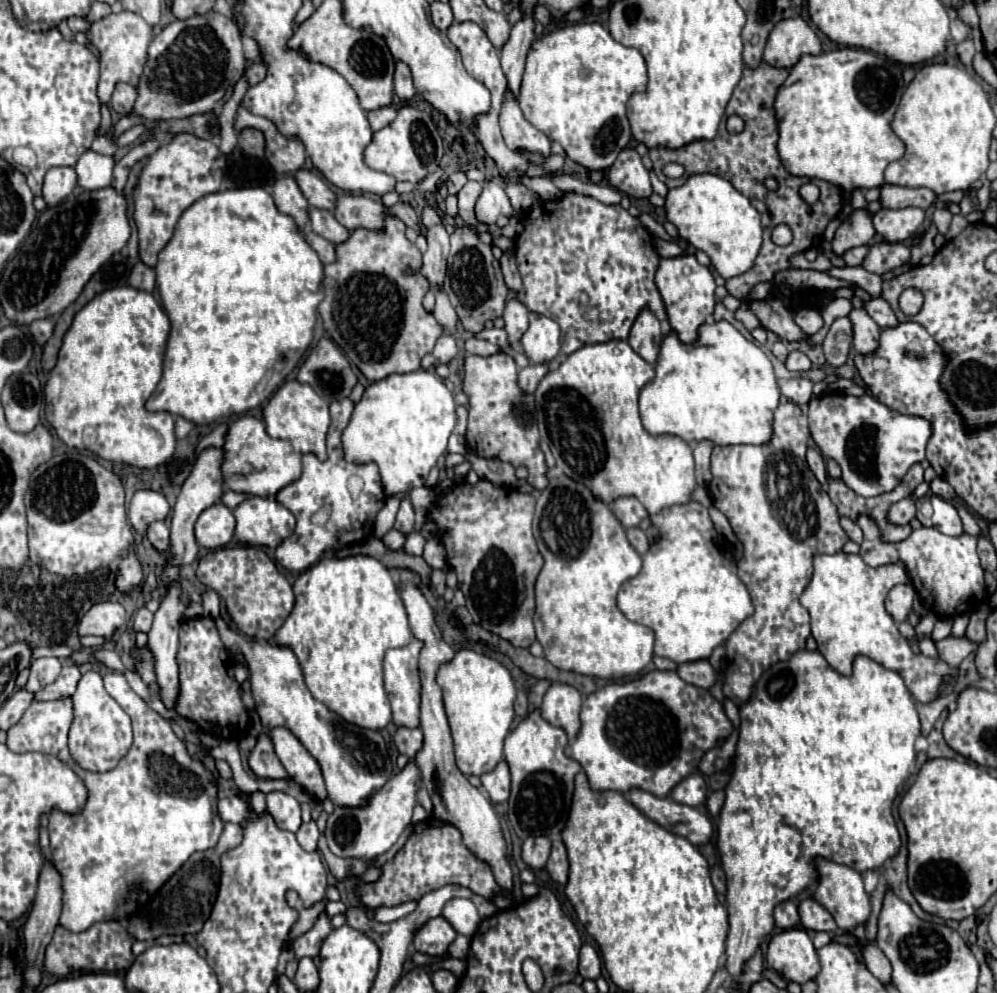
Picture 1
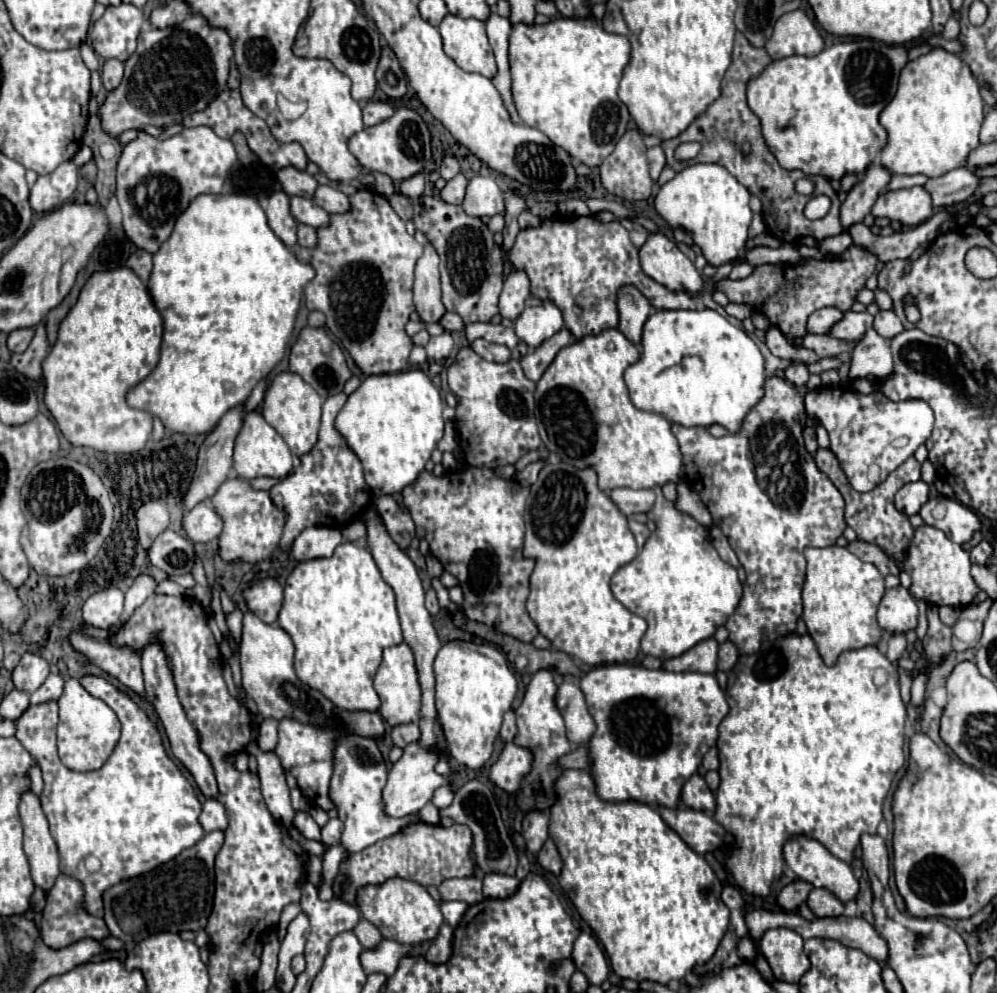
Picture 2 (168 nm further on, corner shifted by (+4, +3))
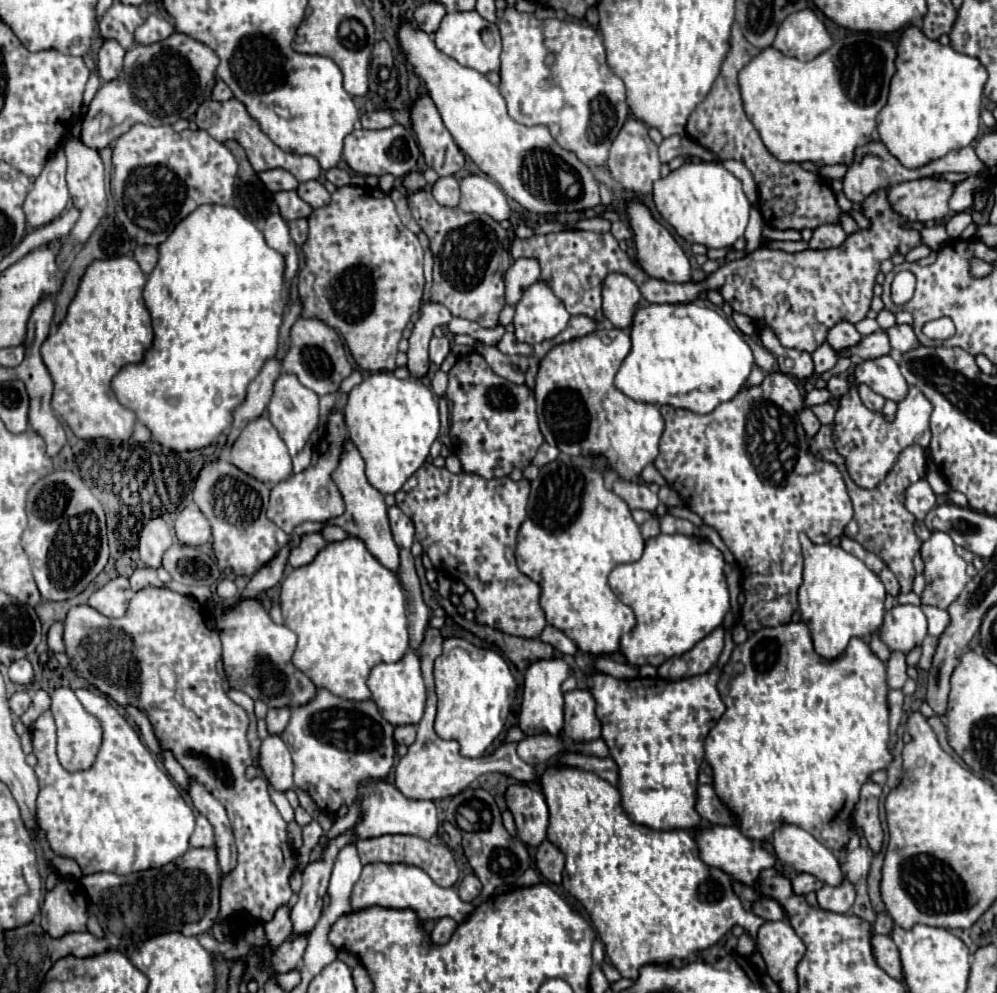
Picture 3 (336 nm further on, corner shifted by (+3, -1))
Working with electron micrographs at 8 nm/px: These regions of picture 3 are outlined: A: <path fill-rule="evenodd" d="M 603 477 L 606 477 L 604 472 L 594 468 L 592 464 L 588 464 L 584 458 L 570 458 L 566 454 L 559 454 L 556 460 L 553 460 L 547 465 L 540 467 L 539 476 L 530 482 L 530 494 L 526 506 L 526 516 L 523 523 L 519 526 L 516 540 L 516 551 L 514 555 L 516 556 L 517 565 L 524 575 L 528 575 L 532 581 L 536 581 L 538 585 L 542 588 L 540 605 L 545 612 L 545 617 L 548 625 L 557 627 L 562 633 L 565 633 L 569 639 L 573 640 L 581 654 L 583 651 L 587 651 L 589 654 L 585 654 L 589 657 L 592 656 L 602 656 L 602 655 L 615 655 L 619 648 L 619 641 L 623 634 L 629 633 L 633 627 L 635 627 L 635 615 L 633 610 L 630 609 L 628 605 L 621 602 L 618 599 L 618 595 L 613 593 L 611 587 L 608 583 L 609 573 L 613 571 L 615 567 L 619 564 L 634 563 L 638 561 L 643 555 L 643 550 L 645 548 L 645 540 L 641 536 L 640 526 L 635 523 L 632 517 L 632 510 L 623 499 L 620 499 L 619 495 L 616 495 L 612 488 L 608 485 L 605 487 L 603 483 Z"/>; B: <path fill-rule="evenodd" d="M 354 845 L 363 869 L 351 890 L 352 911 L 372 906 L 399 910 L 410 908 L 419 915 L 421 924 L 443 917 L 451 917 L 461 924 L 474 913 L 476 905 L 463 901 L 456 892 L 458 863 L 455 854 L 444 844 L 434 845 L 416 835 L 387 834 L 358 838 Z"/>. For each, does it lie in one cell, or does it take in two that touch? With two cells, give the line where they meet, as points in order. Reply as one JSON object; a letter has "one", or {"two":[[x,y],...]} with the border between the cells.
{"A":"one","B":{"two":[[363,865],[367,862],[379,861],[405,862],[422,868],[441,886],[454,887]]}}

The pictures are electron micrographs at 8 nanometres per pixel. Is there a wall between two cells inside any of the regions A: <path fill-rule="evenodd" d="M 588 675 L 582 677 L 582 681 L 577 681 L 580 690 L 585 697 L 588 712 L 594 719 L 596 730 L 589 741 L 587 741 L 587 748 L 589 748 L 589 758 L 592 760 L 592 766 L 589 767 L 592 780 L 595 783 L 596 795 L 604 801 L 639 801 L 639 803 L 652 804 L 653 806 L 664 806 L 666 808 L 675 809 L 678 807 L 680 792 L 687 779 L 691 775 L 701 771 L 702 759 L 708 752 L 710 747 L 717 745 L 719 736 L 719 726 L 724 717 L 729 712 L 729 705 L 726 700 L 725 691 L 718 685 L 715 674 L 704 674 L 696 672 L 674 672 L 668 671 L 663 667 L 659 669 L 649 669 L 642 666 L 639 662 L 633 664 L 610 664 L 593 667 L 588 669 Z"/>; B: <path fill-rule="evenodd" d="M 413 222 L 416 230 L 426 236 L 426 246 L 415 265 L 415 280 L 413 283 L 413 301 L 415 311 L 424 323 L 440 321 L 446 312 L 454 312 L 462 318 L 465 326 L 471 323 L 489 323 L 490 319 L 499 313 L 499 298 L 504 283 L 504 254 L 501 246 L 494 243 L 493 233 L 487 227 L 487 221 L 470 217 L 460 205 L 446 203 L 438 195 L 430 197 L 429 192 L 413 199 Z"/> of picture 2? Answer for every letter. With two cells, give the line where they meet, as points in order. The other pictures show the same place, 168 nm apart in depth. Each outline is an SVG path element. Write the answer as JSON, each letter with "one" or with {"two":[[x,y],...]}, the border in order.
{"A":"one","B":{"two":[[428,242],[433,246],[438,255],[441,302],[446,311]]}}

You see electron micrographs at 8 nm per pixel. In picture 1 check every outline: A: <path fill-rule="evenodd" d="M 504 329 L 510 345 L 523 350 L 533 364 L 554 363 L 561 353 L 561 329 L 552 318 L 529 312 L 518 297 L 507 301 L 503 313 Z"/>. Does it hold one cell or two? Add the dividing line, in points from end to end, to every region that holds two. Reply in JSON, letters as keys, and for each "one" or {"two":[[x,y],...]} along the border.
{"A":{"two":[[530,312],[528,314],[528,325],[519,339],[520,347]]}}

